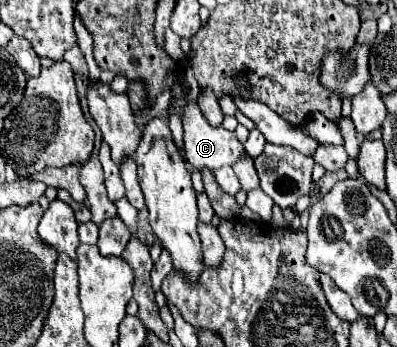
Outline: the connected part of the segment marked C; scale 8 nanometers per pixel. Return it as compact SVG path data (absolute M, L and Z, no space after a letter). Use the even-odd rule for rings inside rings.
M188 103L182 111L182 125L184 125L184 159L198 171L202 169L218 169L224 165L236 163L242 155L246 155L244 145L236 139L234 131L226 131L224 127L212 127L206 123L206 117L202 115L198 103Z

